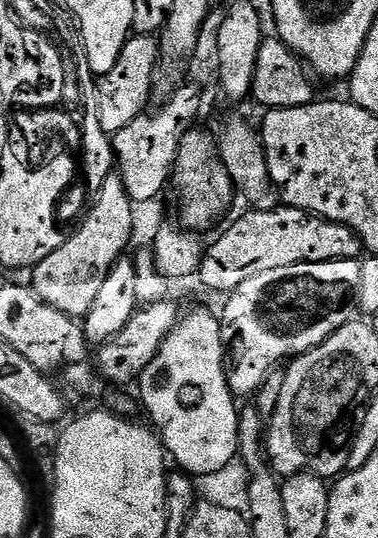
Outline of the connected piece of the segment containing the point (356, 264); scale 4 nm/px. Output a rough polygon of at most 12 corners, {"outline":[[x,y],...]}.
{"outline":[[362,262],[272,268],[220,310],[226,379],[265,376],[356,314]]}

